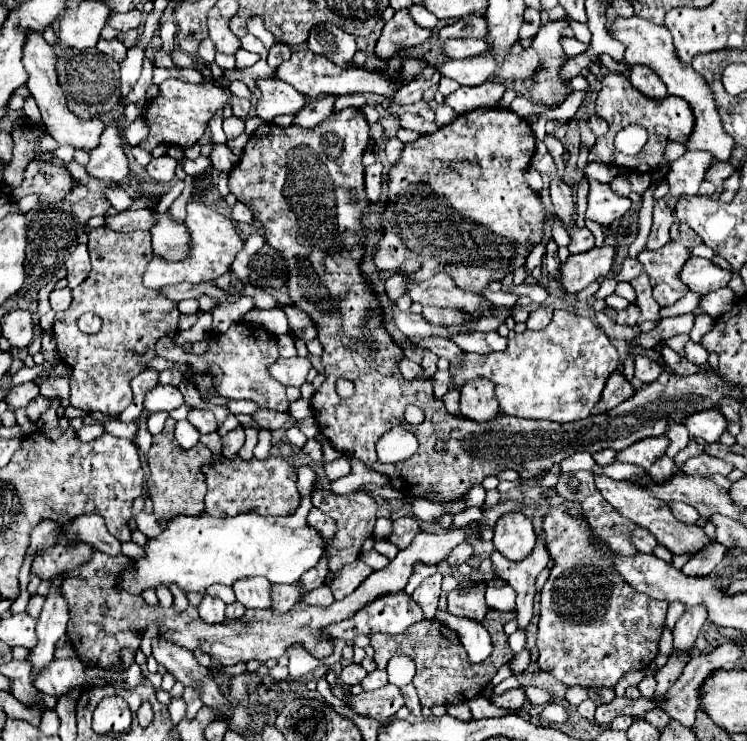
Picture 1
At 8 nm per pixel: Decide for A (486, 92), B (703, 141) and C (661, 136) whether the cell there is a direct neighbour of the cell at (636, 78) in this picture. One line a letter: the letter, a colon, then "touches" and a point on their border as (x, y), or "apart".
A: apart
B: touches (655, 73)
C: touches (643, 94)

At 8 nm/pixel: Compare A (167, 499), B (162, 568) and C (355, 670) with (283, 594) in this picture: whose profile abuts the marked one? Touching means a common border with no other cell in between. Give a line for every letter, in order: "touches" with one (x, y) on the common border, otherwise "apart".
A: apart
B: touches (285, 583)
C: apart

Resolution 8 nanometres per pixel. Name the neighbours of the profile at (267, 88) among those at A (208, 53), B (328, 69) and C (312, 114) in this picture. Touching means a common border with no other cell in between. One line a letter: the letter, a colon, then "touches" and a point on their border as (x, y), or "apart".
A: apart
B: touches (291, 85)
C: touches (300, 109)

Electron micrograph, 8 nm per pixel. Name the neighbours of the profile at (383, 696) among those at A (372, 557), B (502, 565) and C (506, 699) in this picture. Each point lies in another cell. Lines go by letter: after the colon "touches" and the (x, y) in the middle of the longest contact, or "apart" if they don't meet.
A: apart
B: apart
C: apart

